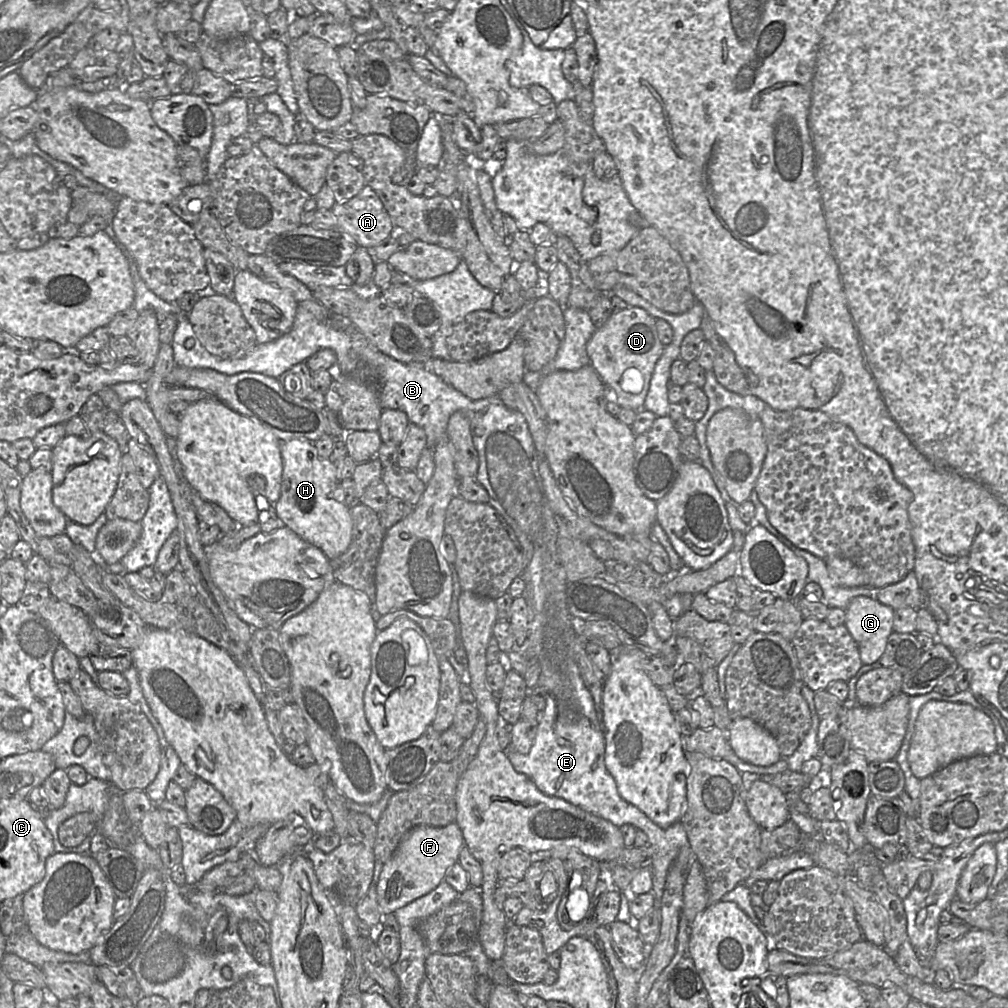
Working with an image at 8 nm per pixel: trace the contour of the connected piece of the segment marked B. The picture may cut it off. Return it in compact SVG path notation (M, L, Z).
M122 243L119 248L127 258L135 286L135 298L132 307L139 313L146 309L154 310L160 322L168 315L177 316L178 323L171 344L174 362L178 366L191 369L213 369L226 375L255 372L278 378L292 366L305 362L314 353L329 348L337 356L335 373L351 377L367 386L377 386L382 409L401 410L407 414L409 422L416 425L418 425L416 418L420 416L421 411L432 412L437 404L450 404L452 402L451 397L447 396L446 393L458 391L428 370L425 364L405 364L382 353L361 331L356 330L354 335L348 335L344 331L331 327L326 323L326 320L332 312L316 299L299 302L293 326L282 337L268 343L257 344L245 356L238 359L222 359L212 355L197 339L188 320L188 313L183 313L176 303L169 303L152 292L141 278L136 260L129 250Z

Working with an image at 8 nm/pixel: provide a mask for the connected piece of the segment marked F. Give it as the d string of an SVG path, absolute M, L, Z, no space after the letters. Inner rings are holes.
M455 822L444 827L418 825L407 831L384 863L376 885L381 917L434 890L445 879L447 871L459 862L464 845L462 832Z

